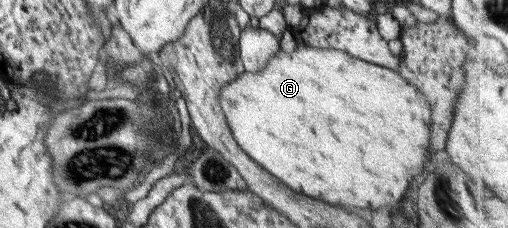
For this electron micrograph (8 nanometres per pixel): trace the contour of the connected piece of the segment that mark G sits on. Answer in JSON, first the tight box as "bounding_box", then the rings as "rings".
{"bounding_box":[218,44,432,211],"rings":[[[298,44],[292,53],[279,51],[261,68],[258,72],[241,72],[235,80],[227,82],[221,88],[218,103],[221,104],[224,114],[228,119],[228,124],[237,144],[245,150],[250,158],[261,164],[268,172],[271,172],[283,184],[290,189],[302,193],[305,196],[318,201],[326,202],[336,206],[354,206],[366,210],[367,208],[376,211],[383,206],[390,209],[398,209],[398,204],[402,197],[406,195],[406,190],[410,188],[412,180],[416,176],[422,176],[426,170],[430,169],[430,158],[428,158],[428,148],[430,148],[430,131],[432,109],[424,94],[418,87],[414,87],[398,70],[393,71],[377,64],[369,63],[365,60],[350,56],[347,52],[336,49],[314,48],[304,44]]]}

